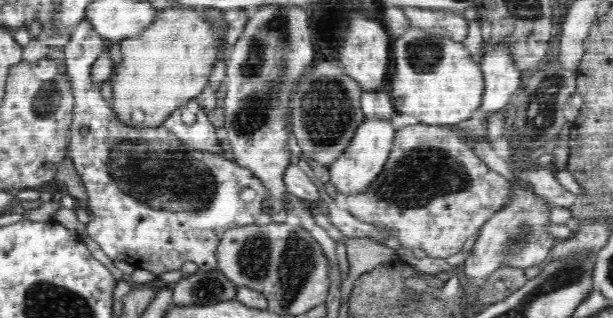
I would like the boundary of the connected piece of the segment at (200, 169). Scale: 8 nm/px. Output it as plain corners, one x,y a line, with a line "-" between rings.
84,20
78,23
75,31
68,39
69,41
62,51
65,54
66,71
68,73
69,83
72,84
72,95
75,101
69,133
68,156
72,162
74,162
74,167
85,185
89,211
91,211
91,214
95,215
94,220
87,223
87,233
100,245
102,251
104,251
112,261
126,261
126,263
130,263
132,267
136,269
146,269
146,271
154,273
157,277
161,273
180,270
186,261
194,261
194,263
198,265
200,271
212,271
218,269
219,243
228,230
250,225
268,225
268,223
273,222
271,215
266,215
266,213
262,211
262,201
264,201
268,195
271,195
271,190
263,183
263,180
261,180
259,176
254,175
254,172
250,171
250,169
242,167
239,163
234,161
228,161
228,155
220,156
219,154
212,154
187,147
181,142
181,139
178,139
172,131
165,128
163,125
158,127
138,127
125,124
120,120
115,114
115,110
111,106
111,103
106,101
100,94
101,85
96,85
91,77
92,65
94,65
96,59
100,58
100,55
105,51
104,39
100,38
100,35
97,35
96,31
93,31
93,28

